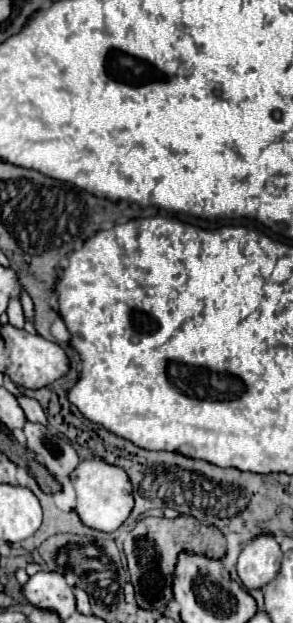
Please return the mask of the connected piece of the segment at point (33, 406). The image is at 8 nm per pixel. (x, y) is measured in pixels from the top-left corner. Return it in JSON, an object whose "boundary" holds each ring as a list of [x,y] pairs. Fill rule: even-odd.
{"boundary":[[[19,397],[19,405],[23,407],[23,411],[27,413],[27,419],[29,419],[31,423],[47,425],[47,417],[45,417],[41,405],[39,405],[35,399],[31,399],[31,397]]]}

